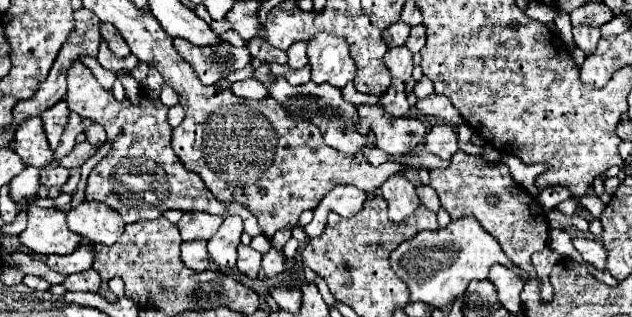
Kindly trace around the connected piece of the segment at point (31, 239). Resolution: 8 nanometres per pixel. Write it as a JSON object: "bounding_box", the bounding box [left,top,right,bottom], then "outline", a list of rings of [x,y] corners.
{"bounding_box":[18,205,82,255],"outline":[[[28,205],[28,225],[26,229],[18,235],[20,243],[34,255],[68,255],[76,249],[76,245],[82,241],[76,233],[72,233],[64,221],[66,213],[54,207],[38,207],[38,205]]]}

